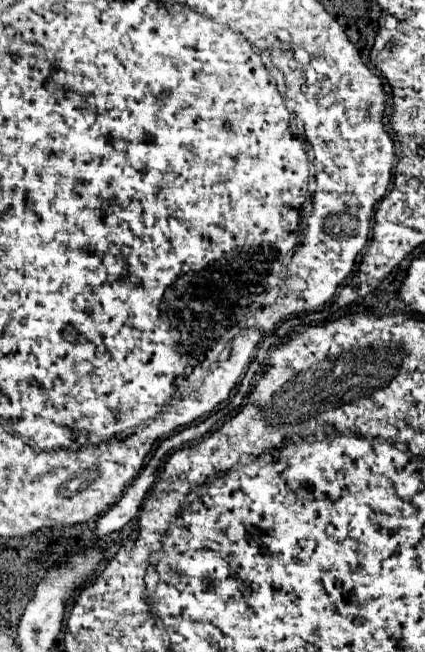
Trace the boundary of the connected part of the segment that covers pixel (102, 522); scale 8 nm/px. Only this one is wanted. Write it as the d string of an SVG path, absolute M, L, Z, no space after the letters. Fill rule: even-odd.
M140 473L140 475L134 479L134 483L124 491L122 499L120 499L110 511L106 511L106 513L98 519L94 535L96 535L98 539L102 539L104 535L114 533L114 531L120 531L126 523L130 523L130 521L136 517L136 513L140 511L140 505L142 505L142 501L144 501L146 493L150 491L150 487L154 485L154 479L156 479L154 475Z

